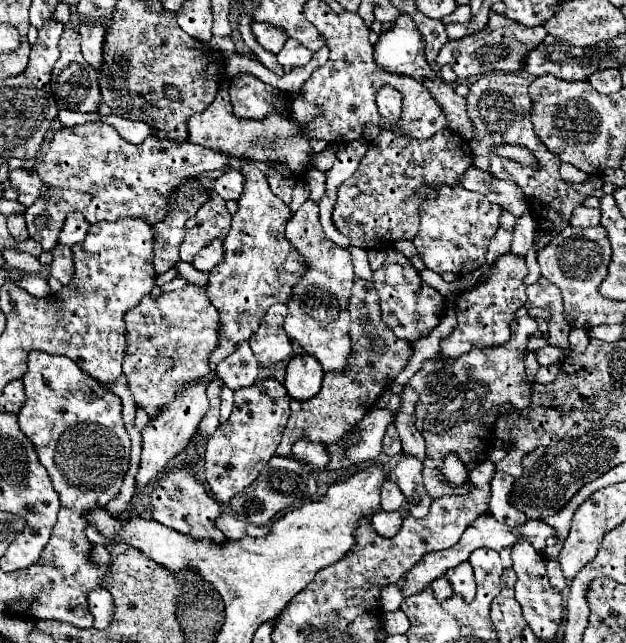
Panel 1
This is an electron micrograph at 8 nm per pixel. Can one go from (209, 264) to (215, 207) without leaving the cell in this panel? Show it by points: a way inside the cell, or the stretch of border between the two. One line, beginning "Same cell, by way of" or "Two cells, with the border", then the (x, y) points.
Two cells, with the border (193, 263), (195, 256), (199, 253), (199, 250), (202, 250), (205, 246), (207, 246), (207, 244), (210, 244), (215, 238), (224, 239)

